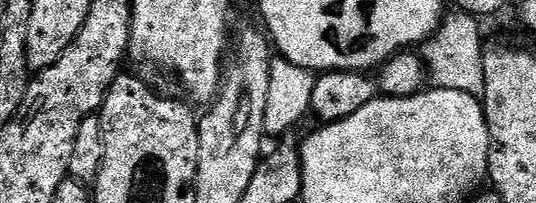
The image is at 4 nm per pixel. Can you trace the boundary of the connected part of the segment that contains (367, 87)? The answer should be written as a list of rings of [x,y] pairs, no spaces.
[[[400,51],[390,58],[384,66],[380,67],[376,84],[366,73],[352,70],[332,70],[322,73],[312,90],[312,104],[310,111],[313,116],[317,116],[319,121],[328,124],[345,119],[347,116],[354,115],[359,108],[363,108],[373,101],[378,94],[384,97],[409,98],[413,94],[420,93],[427,82],[427,71],[424,59],[414,51]]]

